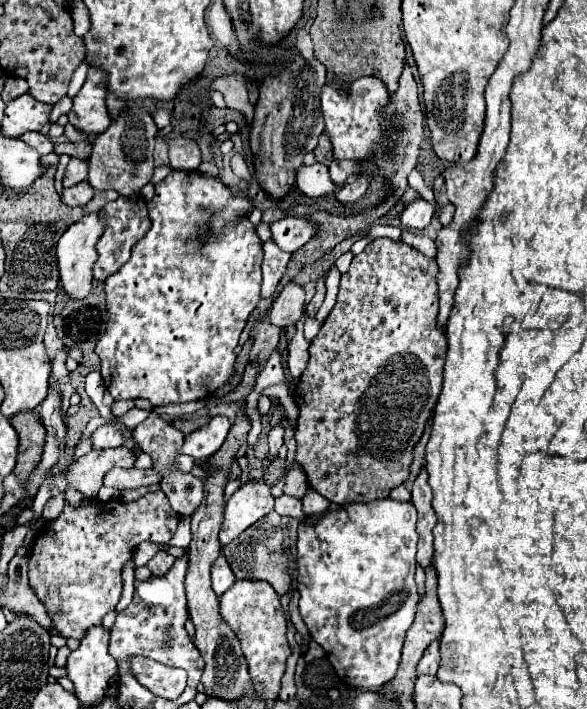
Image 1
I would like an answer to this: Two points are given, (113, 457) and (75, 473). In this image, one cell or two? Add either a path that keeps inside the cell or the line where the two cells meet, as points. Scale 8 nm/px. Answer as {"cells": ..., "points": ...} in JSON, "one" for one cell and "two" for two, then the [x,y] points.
{"cells":"one","points":[[94,465]]}

